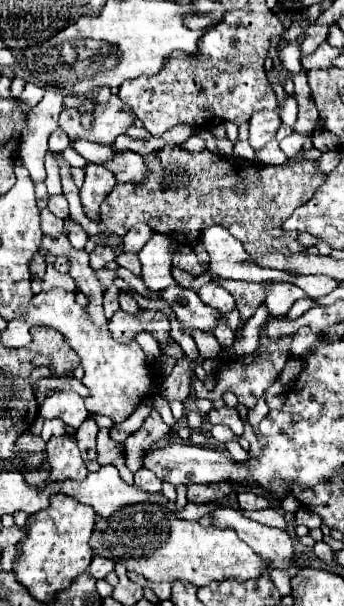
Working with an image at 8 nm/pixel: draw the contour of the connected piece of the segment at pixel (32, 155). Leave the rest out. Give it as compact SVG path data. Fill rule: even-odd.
M47 89L39 105L29 111L29 129L21 137L19 157L31 173L33 181L45 181L45 153L49 149L47 137L59 127L57 117L61 113L63 97L53 89Z

